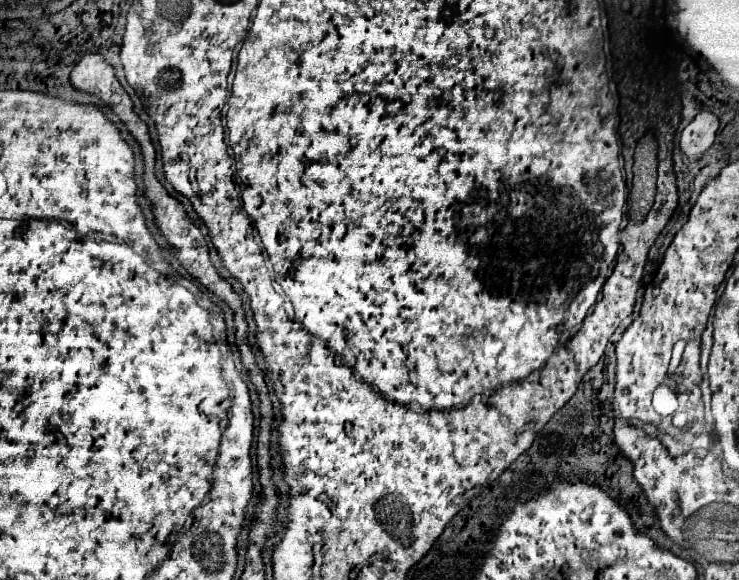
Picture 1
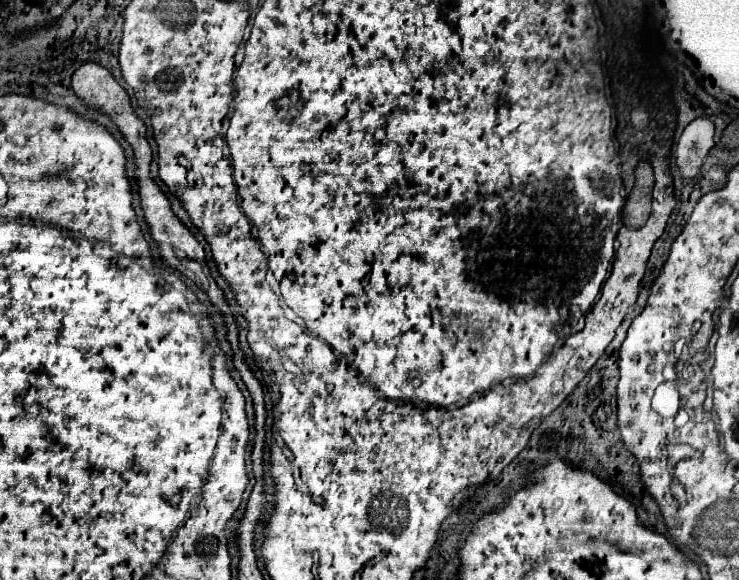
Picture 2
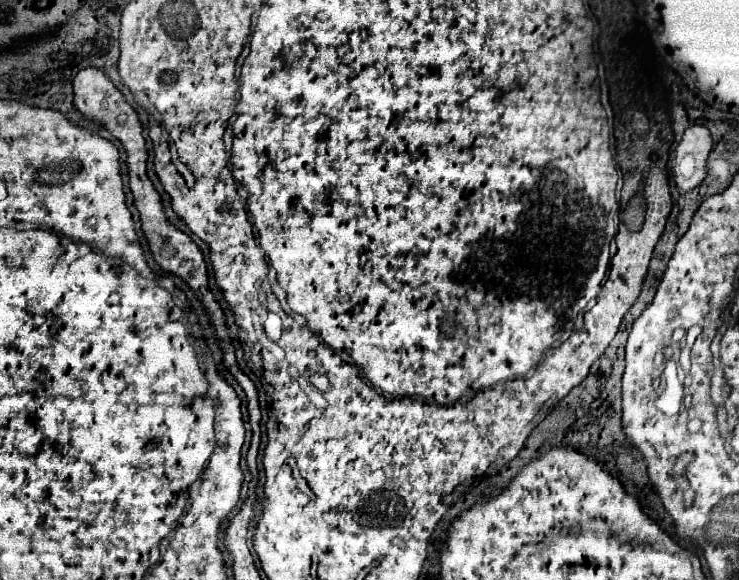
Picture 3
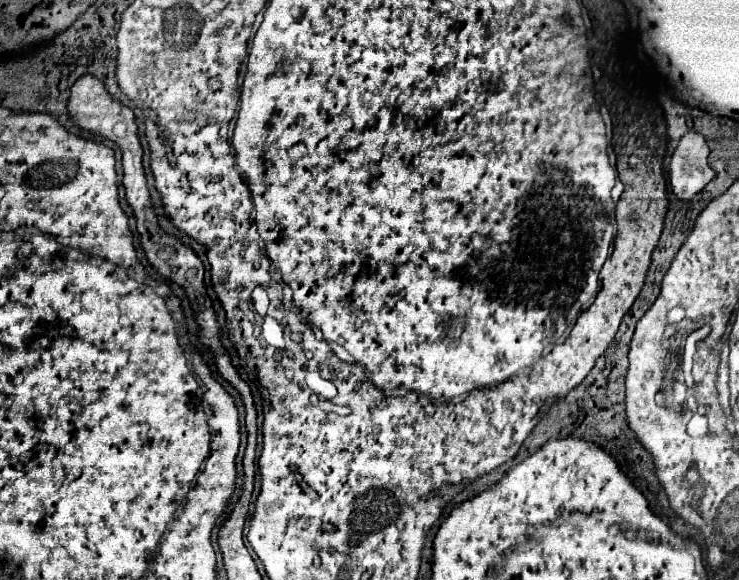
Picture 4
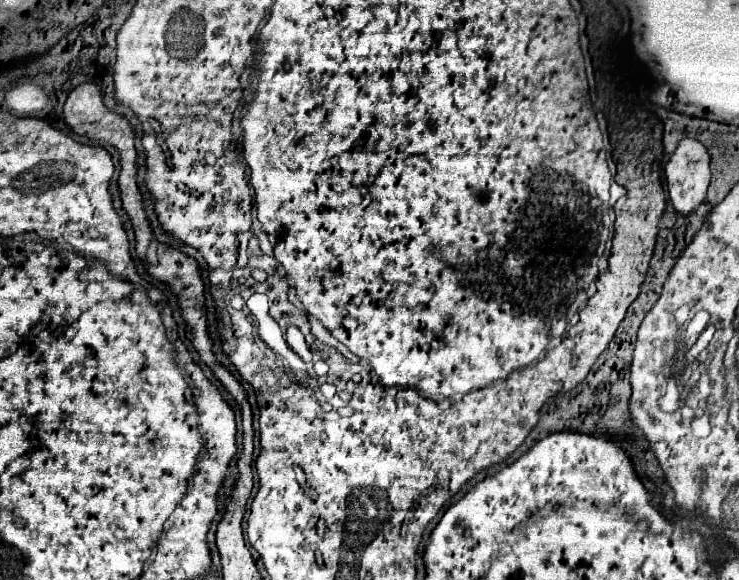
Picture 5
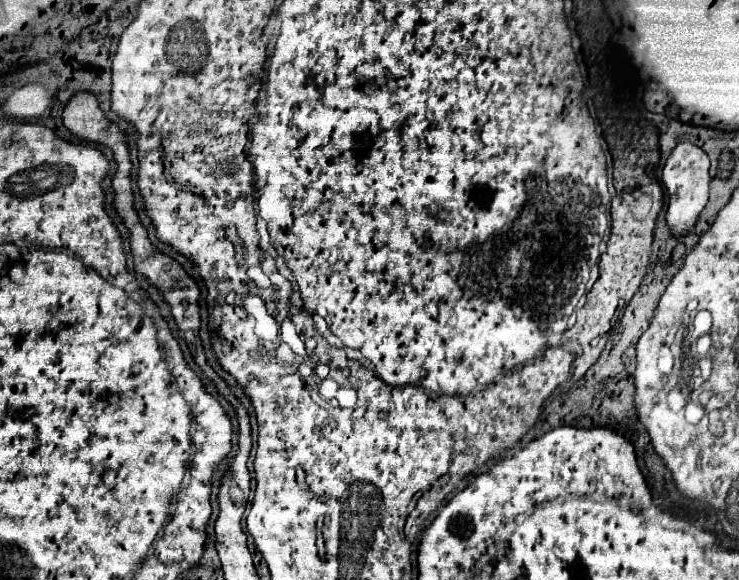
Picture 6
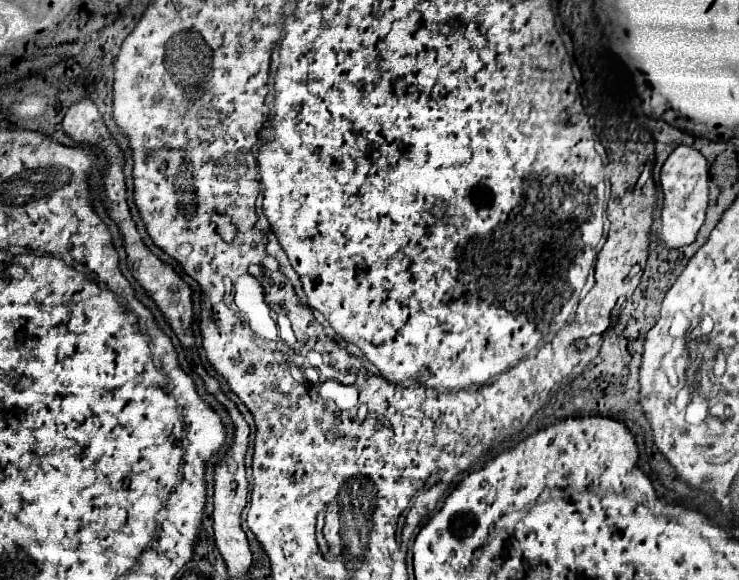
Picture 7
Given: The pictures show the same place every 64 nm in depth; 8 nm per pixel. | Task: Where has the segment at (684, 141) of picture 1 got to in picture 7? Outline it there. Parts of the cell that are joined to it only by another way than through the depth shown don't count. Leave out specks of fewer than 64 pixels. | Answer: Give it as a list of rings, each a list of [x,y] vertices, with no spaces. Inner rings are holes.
[[[678,146],[662,166],[660,186],[664,192],[664,208],[662,208],[662,226],[658,230],[666,248],[682,248],[692,244],[708,206],[708,162],[700,150],[692,146]]]

